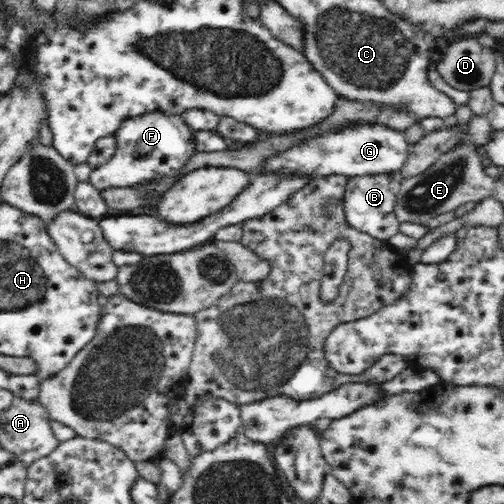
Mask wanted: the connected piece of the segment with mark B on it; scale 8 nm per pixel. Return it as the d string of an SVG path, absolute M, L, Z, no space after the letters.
M400 171L377 175L356 175L349 179L344 195L344 210L347 223L353 229L370 235L372 238L387 241L399 233L401 225L396 219L395 204L403 181Z

